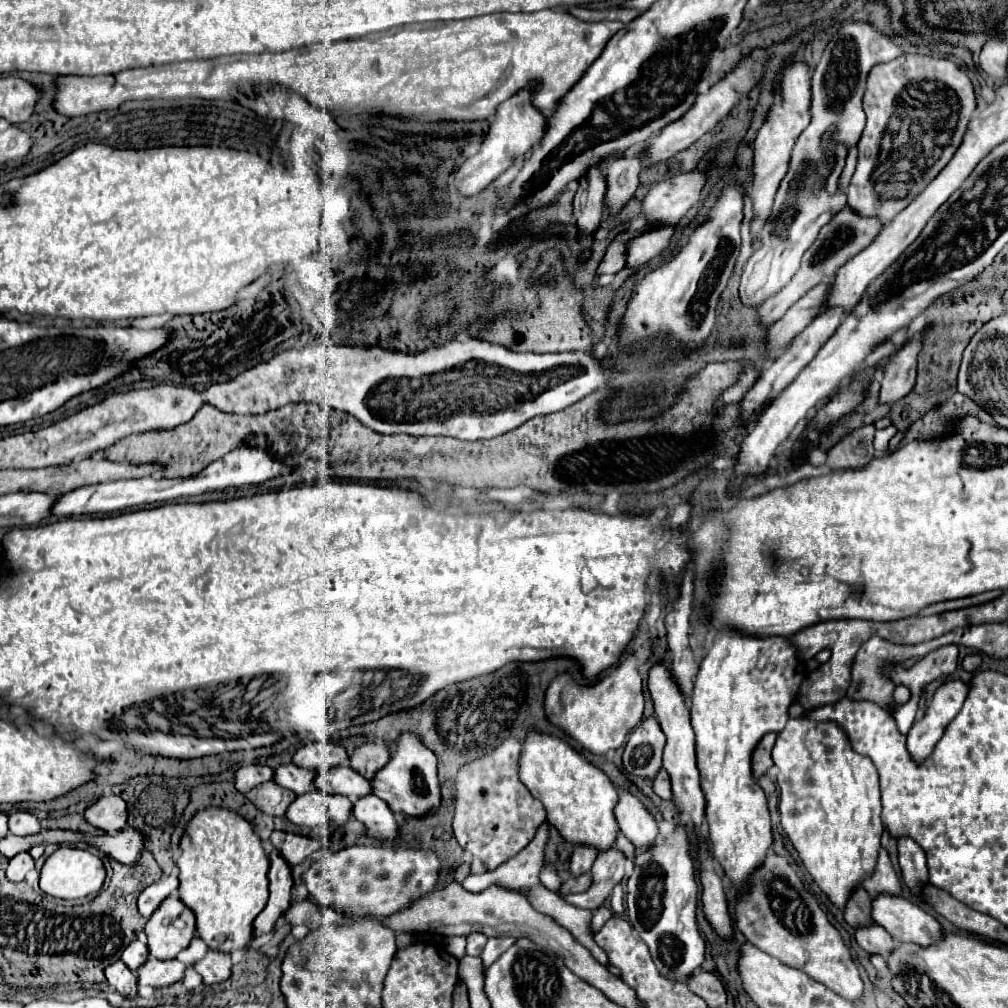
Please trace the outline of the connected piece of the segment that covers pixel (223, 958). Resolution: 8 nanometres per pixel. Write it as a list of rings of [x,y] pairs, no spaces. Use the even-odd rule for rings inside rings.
[[[208,951],[200,961],[194,963],[194,971],[202,975],[206,985],[214,985],[228,979],[230,967],[232,967],[230,955],[222,951]]]

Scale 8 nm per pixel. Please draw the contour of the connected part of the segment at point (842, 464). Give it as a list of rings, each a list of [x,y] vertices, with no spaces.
[[[866,425],[866,427],[854,429],[848,435],[844,435],[828,451],[826,465],[832,471],[866,467],[876,457],[876,449],[874,449],[874,443],[872,443],[874,441],[874,431],[876,431],[874,425]]]

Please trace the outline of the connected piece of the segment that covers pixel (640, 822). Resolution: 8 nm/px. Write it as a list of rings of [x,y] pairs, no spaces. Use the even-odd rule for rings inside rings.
[[[630,791],[618,793],[618,803],[614,807],[614,815],[618,817],[620,831],[640,849],[652,845],[658,837],[658,825],[654,815],[646,809],[646,805],[634,797]]]

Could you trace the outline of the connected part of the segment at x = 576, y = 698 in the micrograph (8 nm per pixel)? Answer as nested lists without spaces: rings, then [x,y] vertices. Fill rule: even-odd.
[[[630,653],[592,685],[574,685],[568,673],[558,673],[546,689],[546,717],[596,755],[620,747],[626,741],[626,735],[640,723],[642,711],[642,677],[638,673],[638,661]]]

